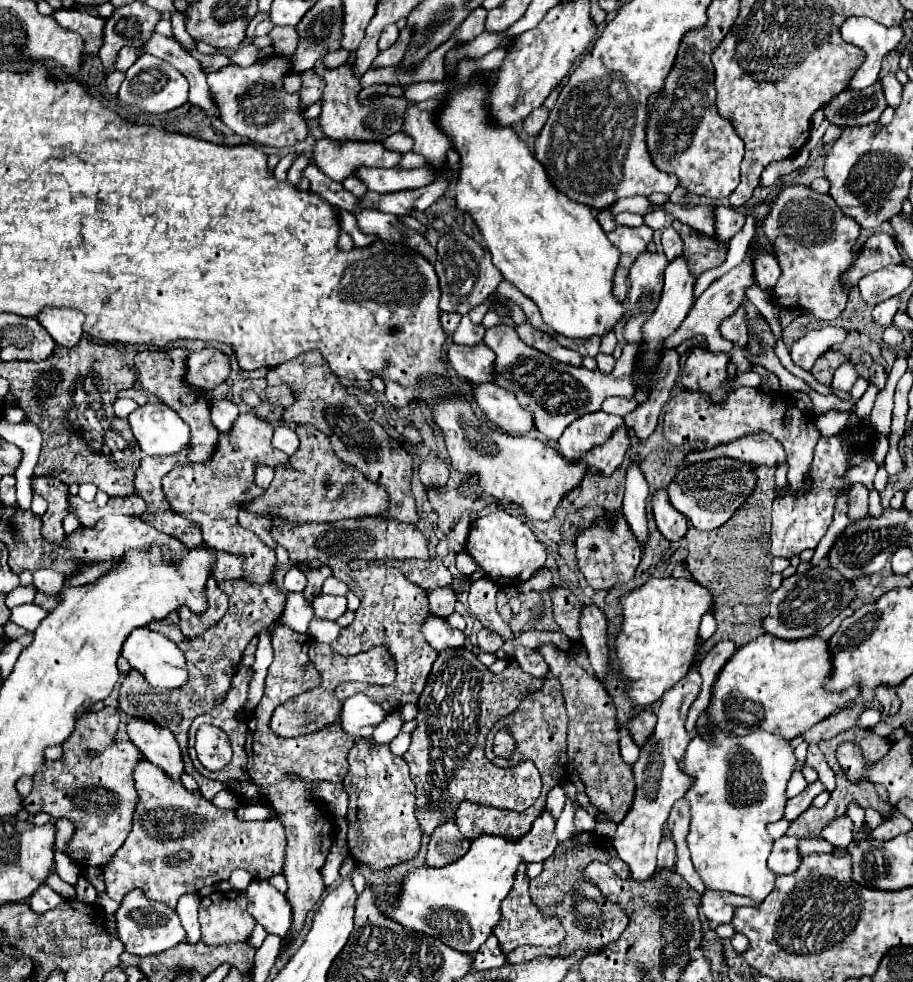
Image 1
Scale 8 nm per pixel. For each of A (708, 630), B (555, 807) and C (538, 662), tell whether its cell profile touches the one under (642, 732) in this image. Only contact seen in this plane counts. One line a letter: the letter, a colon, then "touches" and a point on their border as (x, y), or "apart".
A: apart
B: apart
C: apart

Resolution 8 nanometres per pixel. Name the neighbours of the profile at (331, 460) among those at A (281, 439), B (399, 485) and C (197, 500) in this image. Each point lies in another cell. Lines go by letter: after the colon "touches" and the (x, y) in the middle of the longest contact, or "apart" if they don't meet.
A: touches (298, 443)
B: touches (351, 464)
C: touches (254, 499)

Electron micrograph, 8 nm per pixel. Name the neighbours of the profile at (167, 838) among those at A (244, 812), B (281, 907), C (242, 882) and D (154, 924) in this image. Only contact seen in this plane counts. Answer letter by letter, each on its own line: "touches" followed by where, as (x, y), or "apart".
A: touches (252, 820)
B: touches (259, 879)
C: touches (243, 869)
D: touches (147, 898)

